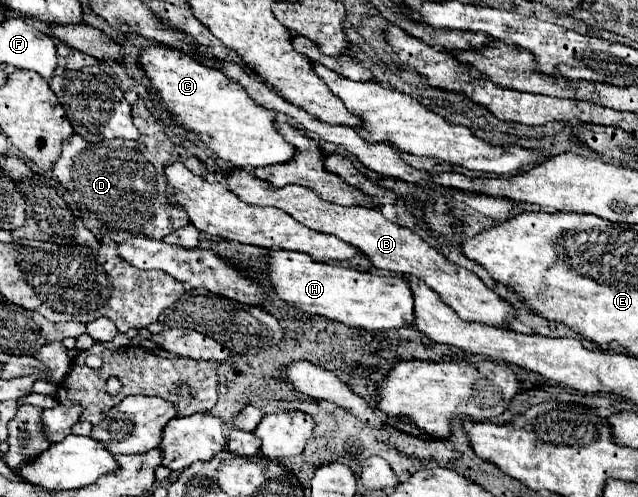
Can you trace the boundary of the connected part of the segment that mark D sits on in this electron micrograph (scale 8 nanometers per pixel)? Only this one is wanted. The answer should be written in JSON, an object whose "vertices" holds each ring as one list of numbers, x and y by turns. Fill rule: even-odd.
{"vertices":[[136,100,136,104,132,106,132,116,134,116,134,124,136,124,136,128,140,132,140,138,136,142,130,142,130,140,104,140,104,142,92,144,92,142,86,142,82,136,74,134,68,140,64,140,62,156,54,164,52,172,54,172,56,180,72,194,74,202,78,204,78,208,82,212,84,226,90,232,94,232,96,236,108,236,114,242,122,242,128,236,142,236,142,238,162,240,168,232,174,232,178,228,186,226,188,224,188,214,184,214,182,208,172,208,172,204,168,204,166,190,160,192,160,184,166,184,166,180,164,180,164,174,160,174,160,170,156,170,156,168,164,166,164,164,181,162,198,176,203,176,207,173,207,170,197,157,185,148,170,142,170,138,162,132,162,126,152,118,148,108,144,106,144,100],[146,158,156,158,156,164,154,164,156,172,152,172,152,168,144,168]]}

